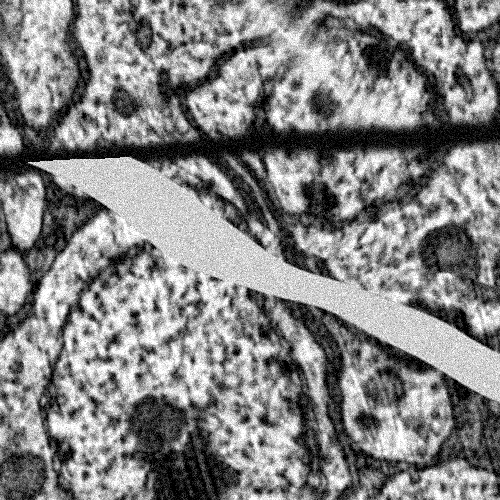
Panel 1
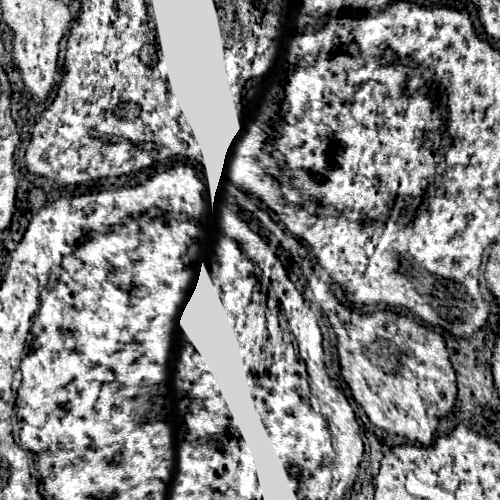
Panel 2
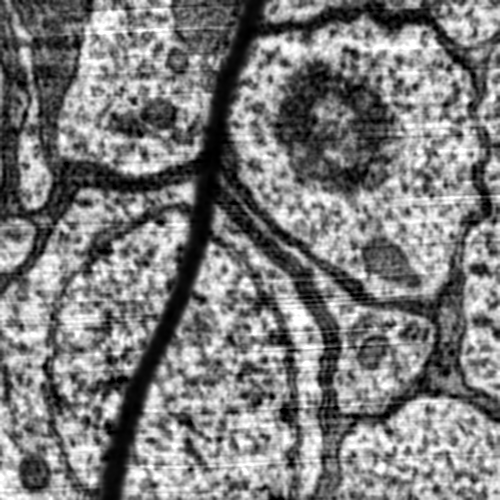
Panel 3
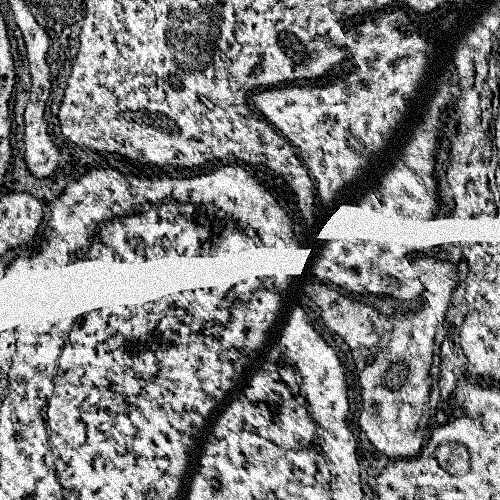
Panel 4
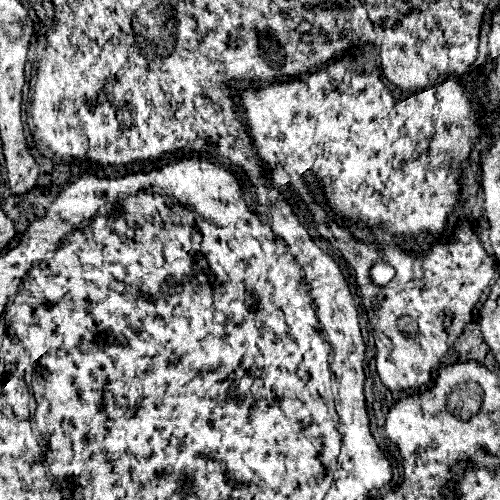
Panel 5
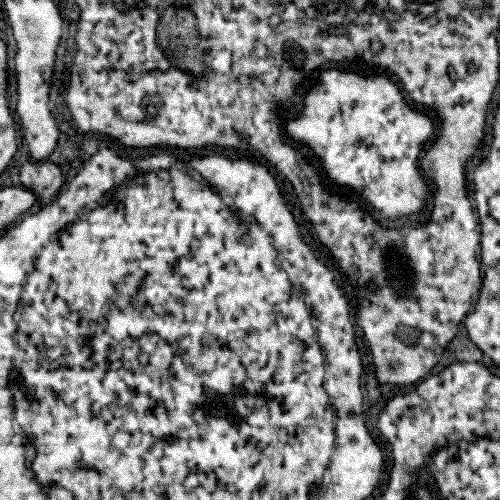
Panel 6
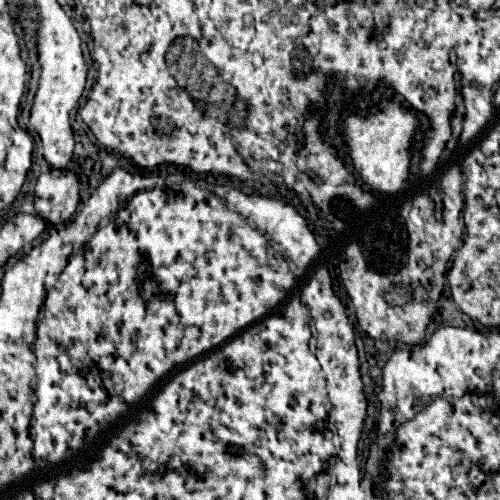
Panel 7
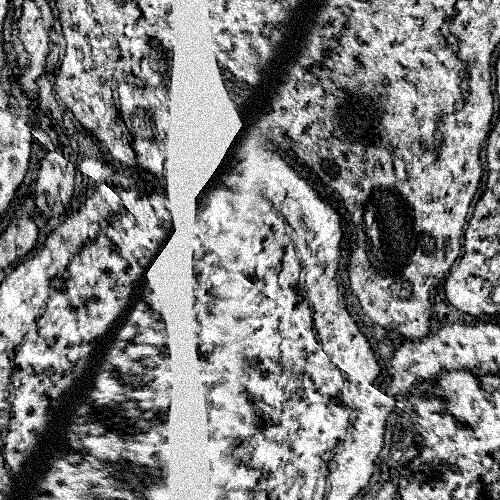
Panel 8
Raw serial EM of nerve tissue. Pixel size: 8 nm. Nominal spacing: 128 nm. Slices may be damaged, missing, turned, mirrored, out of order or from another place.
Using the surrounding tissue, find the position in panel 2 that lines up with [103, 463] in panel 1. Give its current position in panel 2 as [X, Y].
[89, 447]

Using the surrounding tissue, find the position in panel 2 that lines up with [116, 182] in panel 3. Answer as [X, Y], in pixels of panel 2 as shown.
[87, 179]

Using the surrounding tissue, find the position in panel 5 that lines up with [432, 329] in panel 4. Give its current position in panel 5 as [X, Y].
[439, 298]

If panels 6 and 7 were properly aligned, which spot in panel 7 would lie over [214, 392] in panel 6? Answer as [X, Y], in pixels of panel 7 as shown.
[207, 391]

